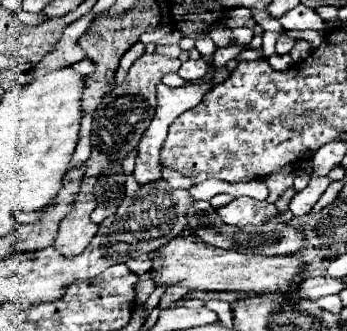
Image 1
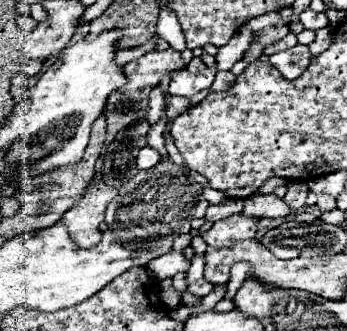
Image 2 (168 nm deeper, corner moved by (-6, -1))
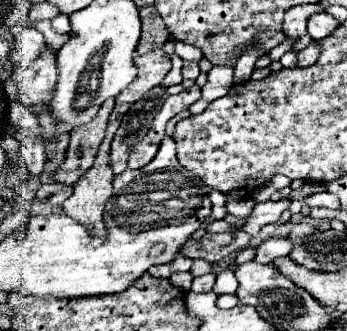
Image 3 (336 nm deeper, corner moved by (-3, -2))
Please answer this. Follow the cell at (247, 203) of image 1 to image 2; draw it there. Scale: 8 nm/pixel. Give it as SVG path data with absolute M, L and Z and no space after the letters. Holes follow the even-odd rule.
M234 214L226 220L214 222L214 226L202 234L202 240L208 246L228 246L240 240L256 238L258 222L254 218L244 218L242 214Z

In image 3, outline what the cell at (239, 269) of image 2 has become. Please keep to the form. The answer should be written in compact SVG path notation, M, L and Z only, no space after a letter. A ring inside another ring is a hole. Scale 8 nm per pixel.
M271 237L267 241L263 241L257 247L257 255L253 261L257 263L271 263L275 257L285 257L291 251L291 243L285 241L285 237Z

